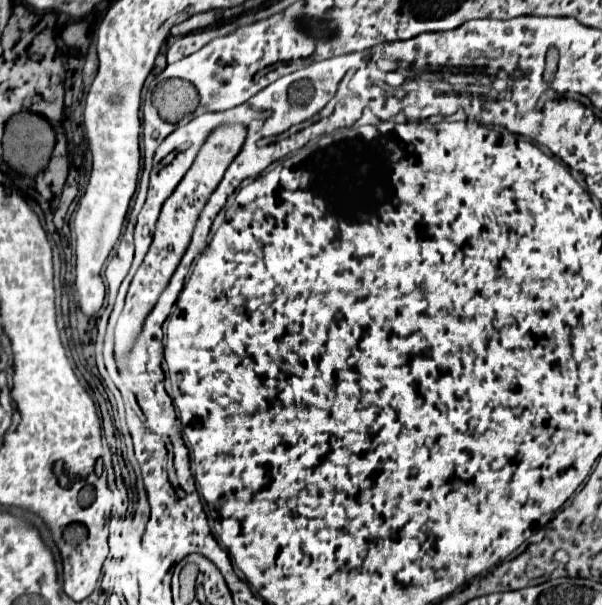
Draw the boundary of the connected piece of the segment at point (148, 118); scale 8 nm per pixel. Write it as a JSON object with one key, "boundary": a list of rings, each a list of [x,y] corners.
{"boundary":[[[147,100],[143,102],[143,138],[144,138],[144,151],[143,151],[143,166],[141,170],[141,177],[138,184],[138,190],[136,193],[136,199],[134,206],[130,210],[127,216],[127,232],[133,232],[136,224],[136,219],[141,211],[143,204],[145,203],[147,192],[149,188],[149,178],[153,166],[153,157],[157,146],[177,128],[177,124],[171,124],[171,122],[165,122],[157,112],[155,107],[151,103],[147,103]]]}

